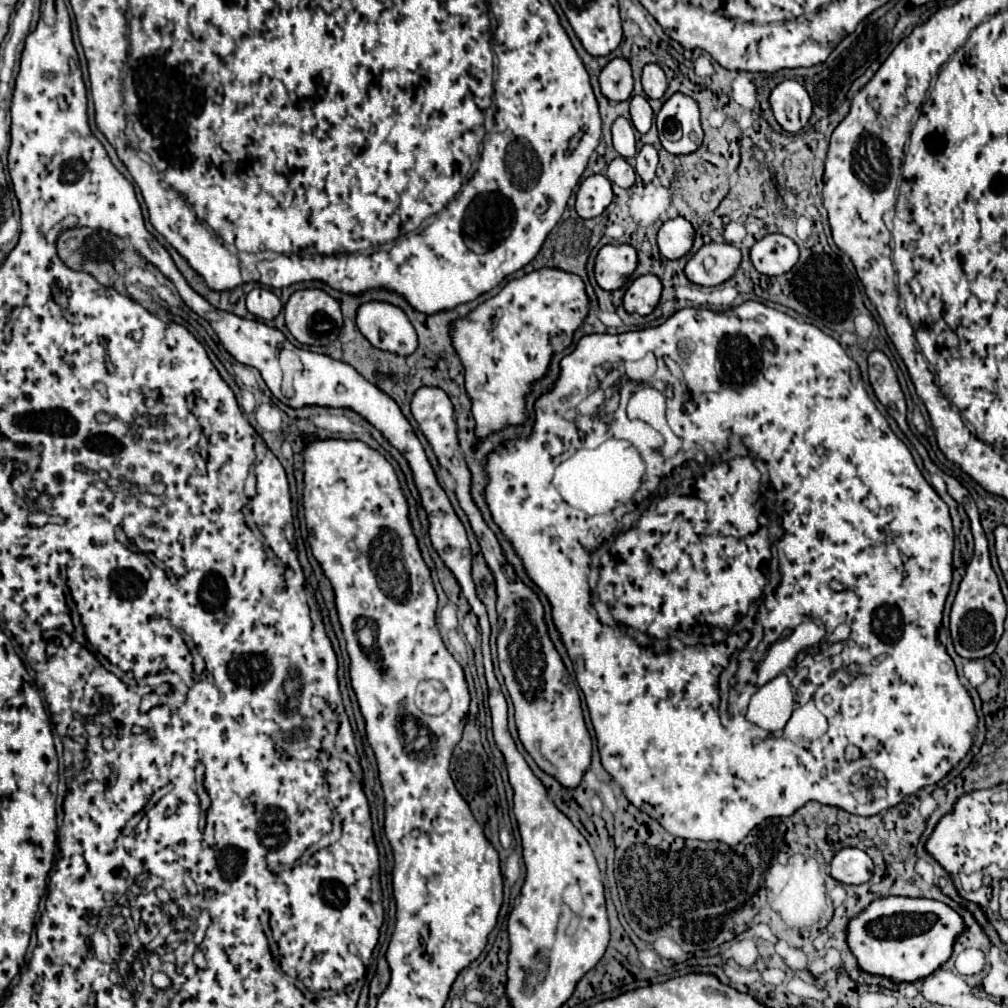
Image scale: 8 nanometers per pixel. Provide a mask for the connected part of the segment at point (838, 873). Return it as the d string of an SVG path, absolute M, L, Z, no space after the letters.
M842 848L830 862L830 876L842 884L864 884L870 880L870 856L858 848Z

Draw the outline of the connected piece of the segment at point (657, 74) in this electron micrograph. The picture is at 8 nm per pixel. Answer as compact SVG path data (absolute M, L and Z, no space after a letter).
M646 64L644 66L642 86L644 86L646 98L662 98L664 96L668 84L666 84L666 76L658 64Z

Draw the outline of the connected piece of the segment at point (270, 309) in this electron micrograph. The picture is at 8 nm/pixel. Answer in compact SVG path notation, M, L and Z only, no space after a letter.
M252 290L246 296L246 306L248 306L250 314L254 314L256 318L266 320L266 322L274 320L282 310L278 296L270 290Z

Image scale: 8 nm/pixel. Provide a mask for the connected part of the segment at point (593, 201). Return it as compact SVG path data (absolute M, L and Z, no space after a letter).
M592 174L580 184L576 194L576 212L584 218L594 218L606 210L612 198L614 192L610 180L602 174Z

